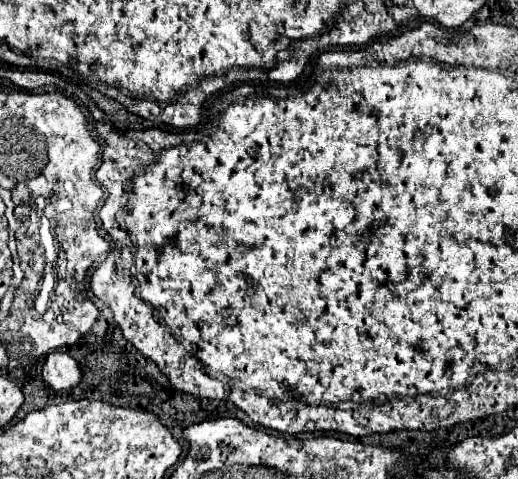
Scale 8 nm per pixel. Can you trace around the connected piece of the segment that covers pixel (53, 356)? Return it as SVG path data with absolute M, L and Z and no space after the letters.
M54 351L46 357L46 363L44 363L46 387L50 387L54 391L64 391L64 389L76 387L80 383L80 379L82 379L80 365L68 353Z

